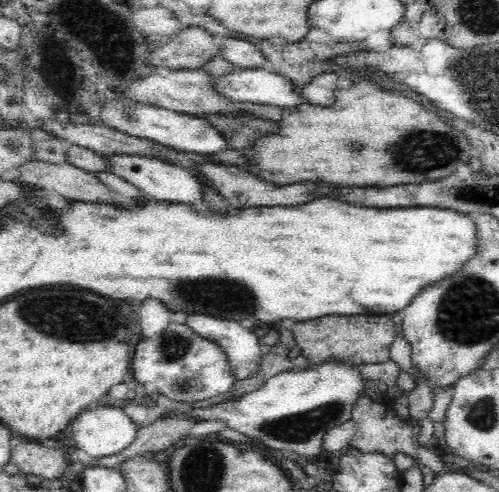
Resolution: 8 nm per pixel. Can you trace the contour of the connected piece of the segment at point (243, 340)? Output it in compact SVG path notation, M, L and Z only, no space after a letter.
M191 313L185 322L195 334L218 344L227 355L236 380L252 377L259 370L259 338L237 321L215 318L207 313Z

